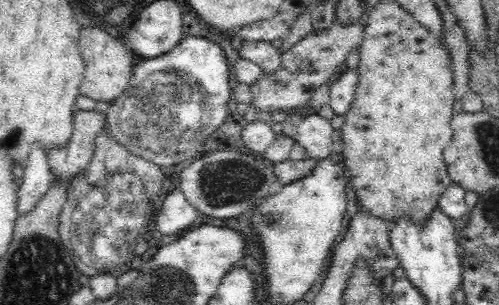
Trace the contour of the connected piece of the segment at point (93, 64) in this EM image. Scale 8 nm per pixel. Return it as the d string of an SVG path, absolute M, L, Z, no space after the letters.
M88 27L79 34L79 50L83 57L83 80L80 83L79 94L88 96L100 102L118 99L123 90L127 88L128 81L133 73L133 66L140 61L140 57L129 50L119 38L114 40L106 34L106 30Z

